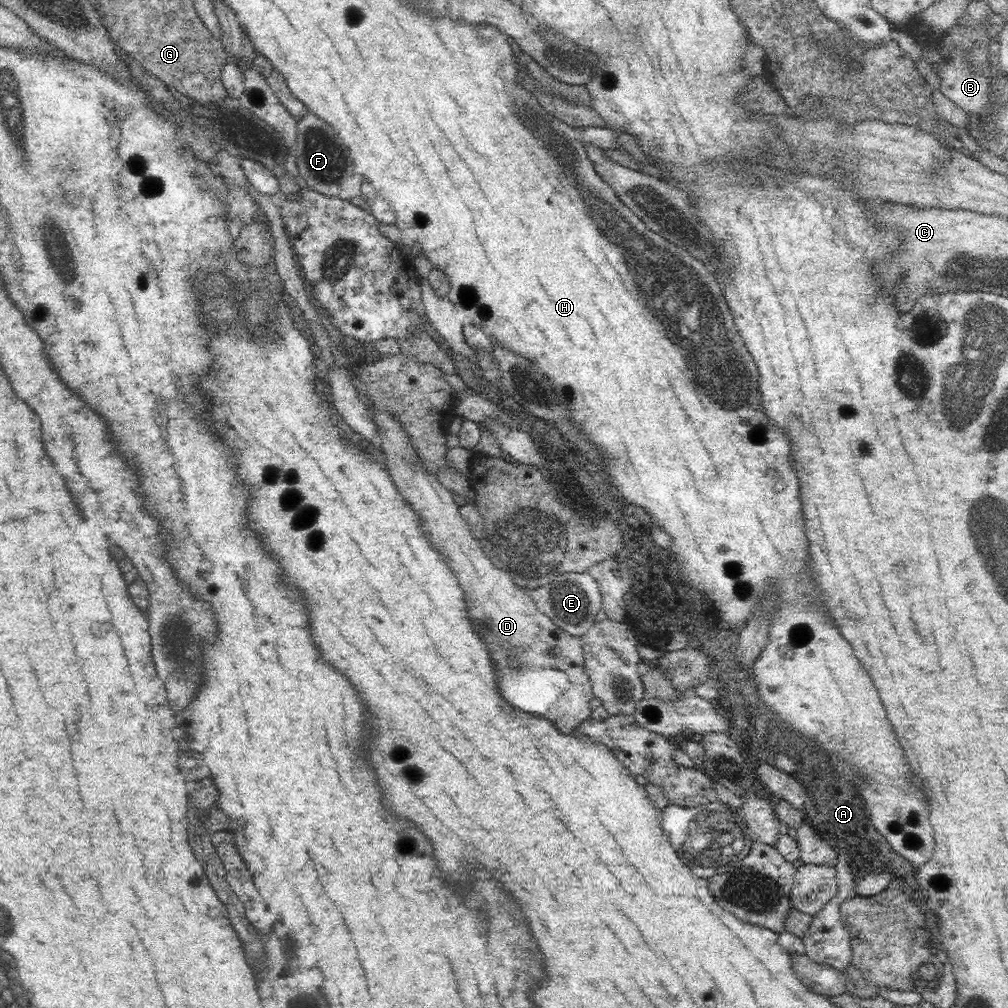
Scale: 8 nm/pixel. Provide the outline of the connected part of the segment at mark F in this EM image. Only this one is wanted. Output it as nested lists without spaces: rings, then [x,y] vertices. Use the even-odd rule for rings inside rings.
[[[308,112],[297,122],[294,153],[297,157],[297,172],[301,180],[306,181],[307,188],[326,197],[338,197],[344,201],[361,196],[364,179],[354,170],[354,161],[350,157],[348,146],[324,119]]]

